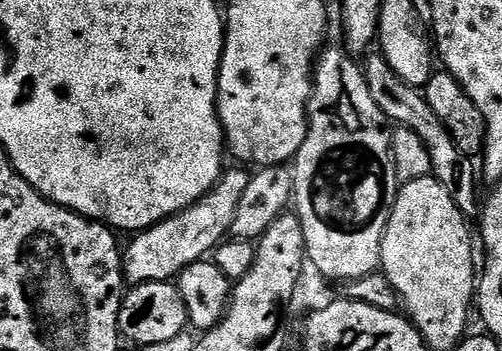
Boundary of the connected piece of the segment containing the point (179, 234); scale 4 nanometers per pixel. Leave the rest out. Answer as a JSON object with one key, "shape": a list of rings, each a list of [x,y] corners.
{"shape":[[[228,169],[214,190],[200,198],[194,206],[166,218],[156,226],[138,231],[132,237],[135,239],[128,246],[126,243],[122,251],[124,279],[131,284],[169,282],[178,279],[186,266],[204,261],[230,235],[233,216],[237,216],[237,204],[241,204],[241,196],[245,196],[250,179],[248,171]]]}

